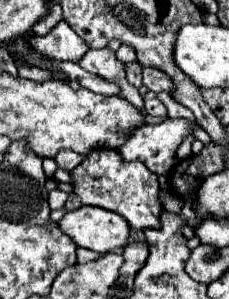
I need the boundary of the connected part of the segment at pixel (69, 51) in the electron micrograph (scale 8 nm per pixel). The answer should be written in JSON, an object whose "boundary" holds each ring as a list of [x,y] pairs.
{"boundary":[[[61,21],[47,35],[23,35],[23,41],[37,53],[53,61],[79,61],[83,53],[89,49],[85,41],[65,23]]]}

